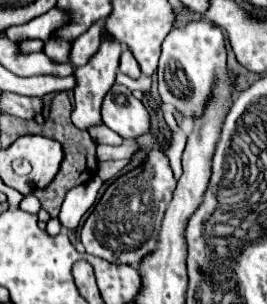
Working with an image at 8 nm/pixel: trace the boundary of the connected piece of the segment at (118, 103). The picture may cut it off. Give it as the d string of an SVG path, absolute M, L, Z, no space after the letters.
M114 83L104 97L102 105L102 123L116 131L124 139L134 139L148 133L150 129L150 111L142 101L120 83Z

